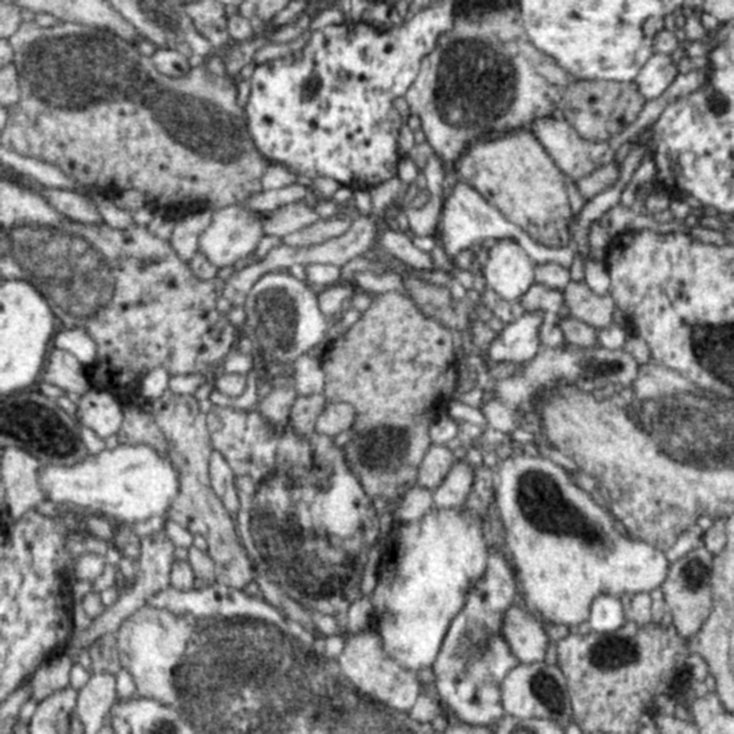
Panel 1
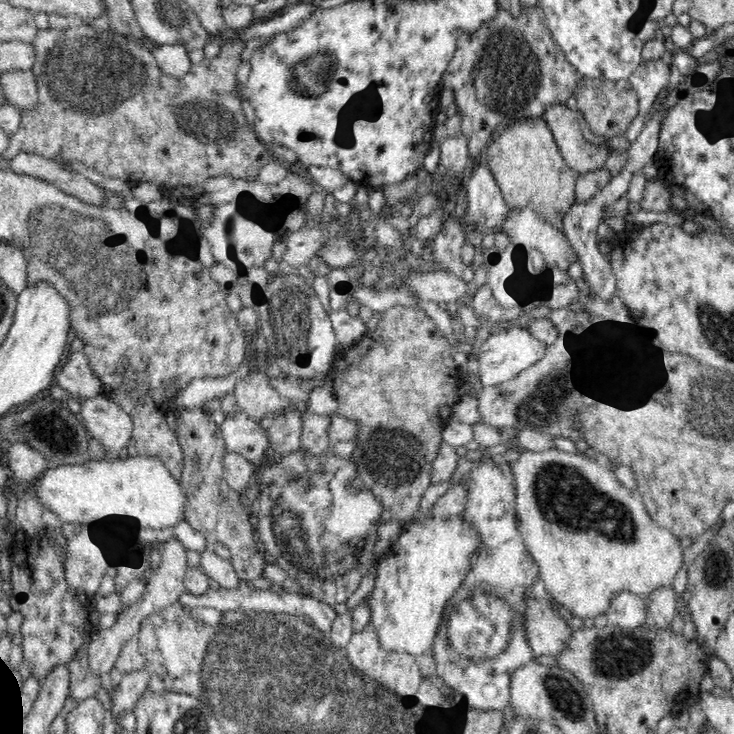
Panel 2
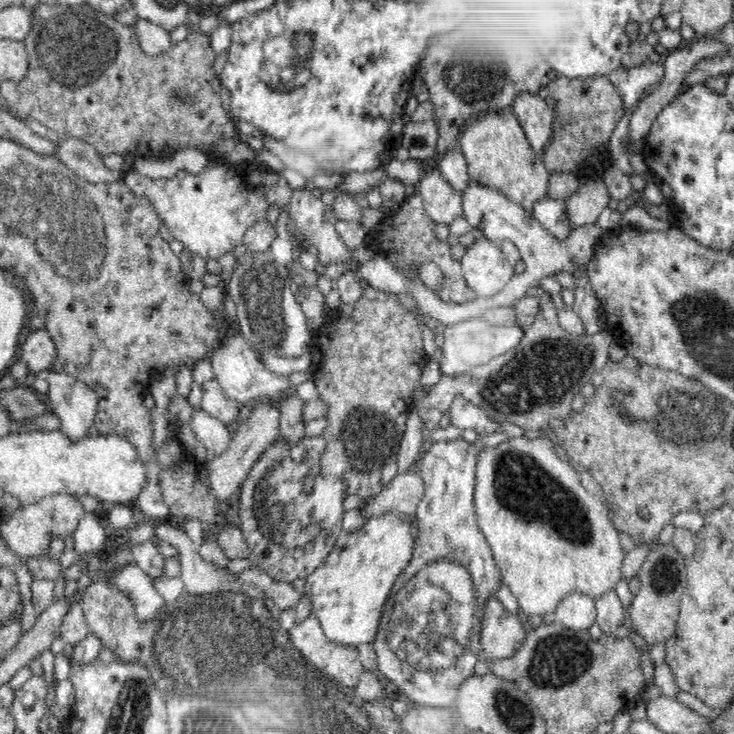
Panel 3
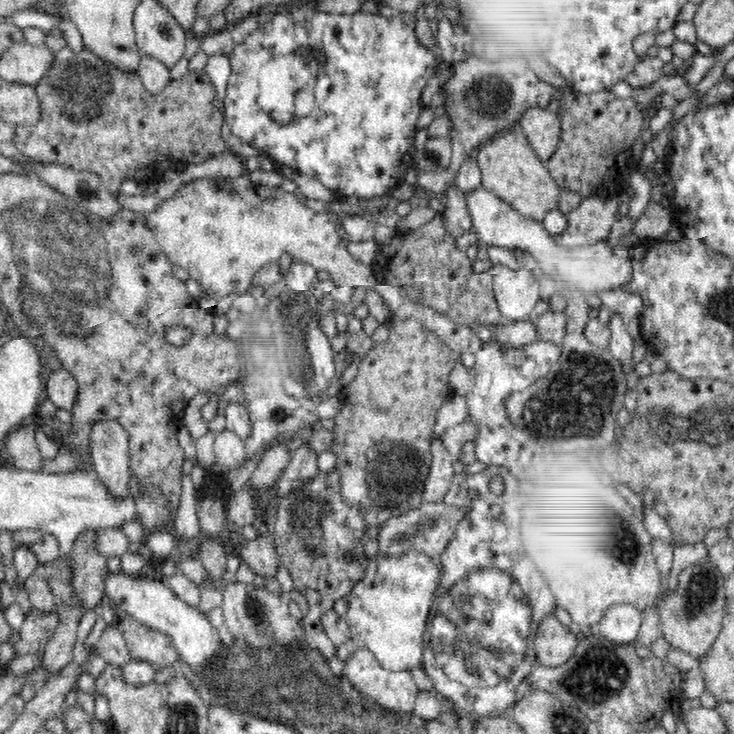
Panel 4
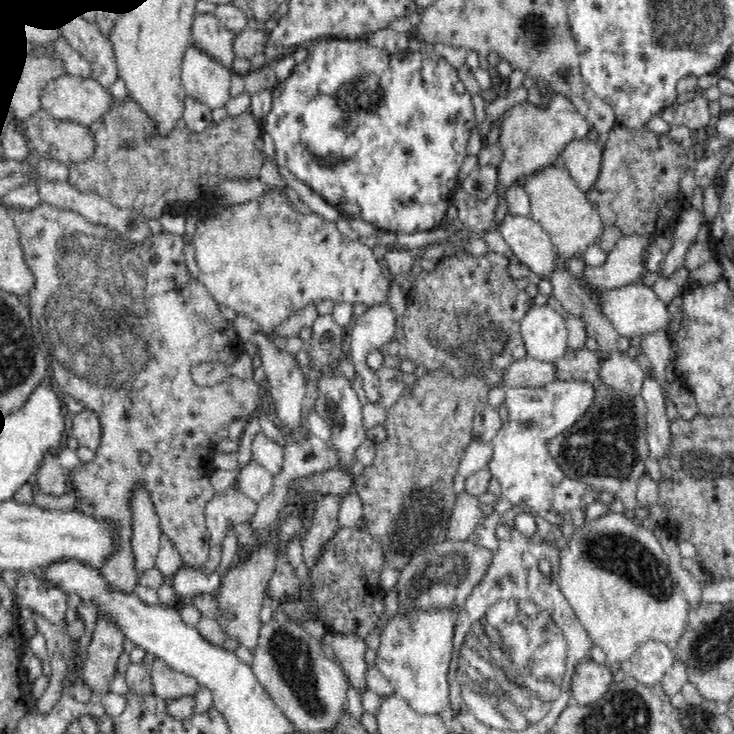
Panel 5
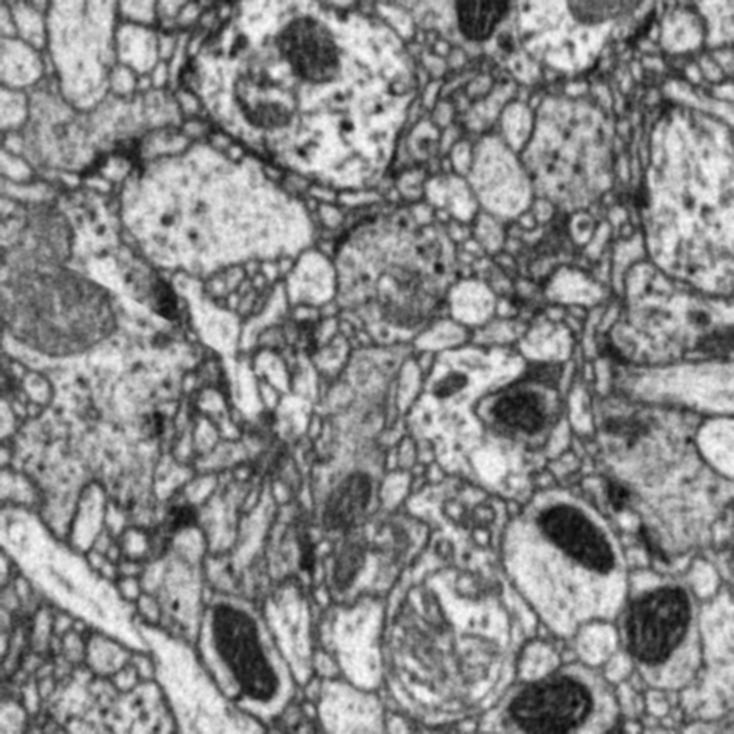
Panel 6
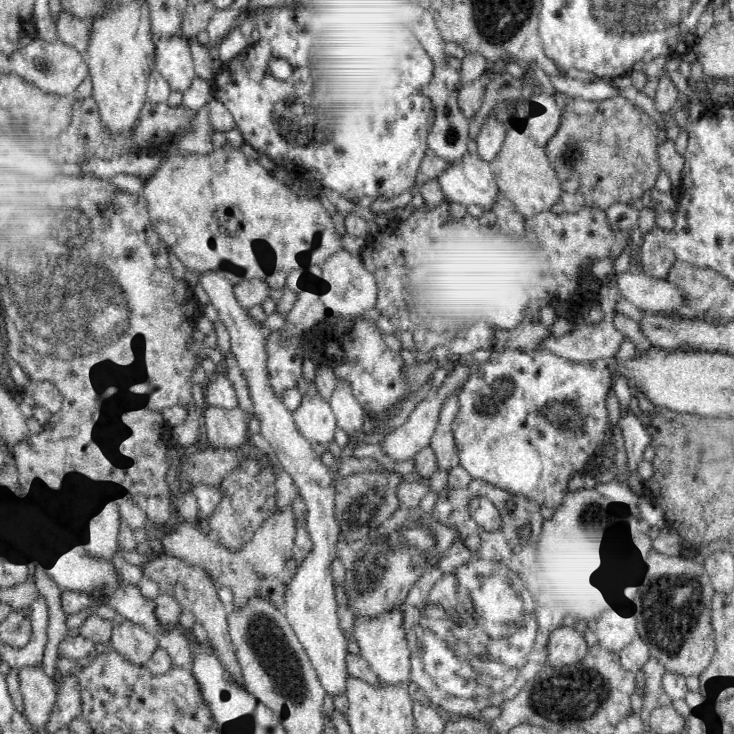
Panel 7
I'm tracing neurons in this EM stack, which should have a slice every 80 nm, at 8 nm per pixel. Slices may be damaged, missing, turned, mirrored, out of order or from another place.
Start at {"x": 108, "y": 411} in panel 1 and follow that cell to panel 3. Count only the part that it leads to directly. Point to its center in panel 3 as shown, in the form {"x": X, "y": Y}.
{"x": 75, "y": 402}

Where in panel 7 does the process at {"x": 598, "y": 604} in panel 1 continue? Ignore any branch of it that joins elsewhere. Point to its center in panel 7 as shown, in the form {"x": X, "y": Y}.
{"x": 617, "y": 628}

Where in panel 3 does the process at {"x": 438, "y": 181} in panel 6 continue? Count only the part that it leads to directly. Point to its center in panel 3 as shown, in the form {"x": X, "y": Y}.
{"x": 546, "y": 257}

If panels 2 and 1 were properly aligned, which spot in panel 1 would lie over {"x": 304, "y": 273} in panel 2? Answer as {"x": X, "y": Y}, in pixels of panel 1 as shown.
{"x": 298, "y": 270}

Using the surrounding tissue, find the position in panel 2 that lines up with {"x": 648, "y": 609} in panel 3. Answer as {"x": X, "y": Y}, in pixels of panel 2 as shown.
{"x": 701, "y": 608}

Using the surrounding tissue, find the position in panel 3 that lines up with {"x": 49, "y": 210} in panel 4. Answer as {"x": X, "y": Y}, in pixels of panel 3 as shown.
{"x": 42, "y": 172}

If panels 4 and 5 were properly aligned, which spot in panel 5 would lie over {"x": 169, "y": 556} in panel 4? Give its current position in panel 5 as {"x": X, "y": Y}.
{"x": 198, "y": 593}

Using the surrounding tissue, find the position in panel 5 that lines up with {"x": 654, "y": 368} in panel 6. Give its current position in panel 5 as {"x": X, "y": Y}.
{"x": 731, "y": 400}

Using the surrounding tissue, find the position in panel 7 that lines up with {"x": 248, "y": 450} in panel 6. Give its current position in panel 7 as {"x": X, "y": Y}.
{"x": 266, "y": 449}

